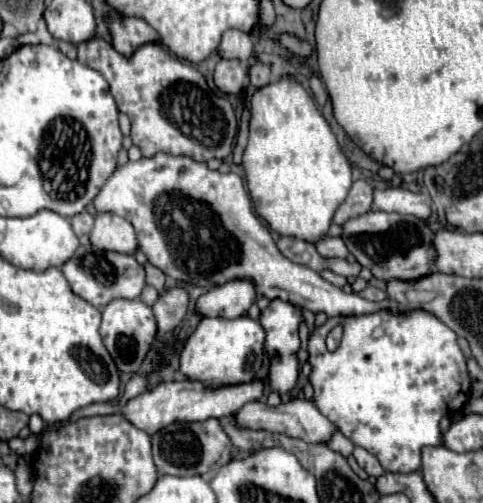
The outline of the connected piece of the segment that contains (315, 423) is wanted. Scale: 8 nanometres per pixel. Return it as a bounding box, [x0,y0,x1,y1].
[232,398,334,444]

